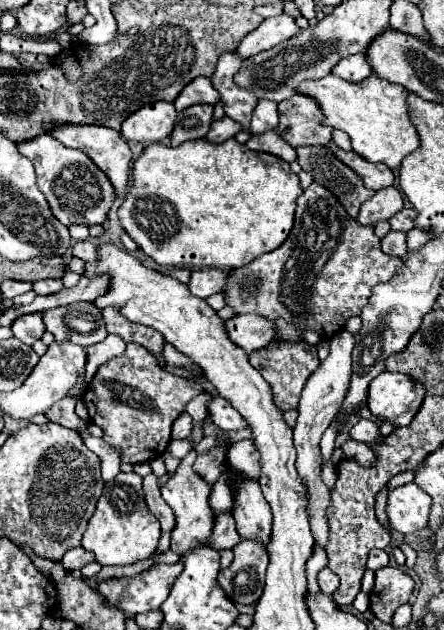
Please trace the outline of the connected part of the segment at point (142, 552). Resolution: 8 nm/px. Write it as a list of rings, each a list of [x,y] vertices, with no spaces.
[[[119,472],[113,482],[107,482],[97,508],[83,534],[83,548],[95,554],[95,560],[107,564],[133,564],[151,558],[161,538],[161,526],[155,514],[149,514],[143,486],[143,478],[135,472]]]

